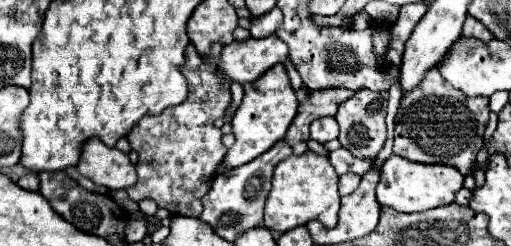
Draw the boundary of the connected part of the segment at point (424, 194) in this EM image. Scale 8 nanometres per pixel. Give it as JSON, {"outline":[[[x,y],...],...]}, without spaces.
{"outline":[[[391,154],[381,168],[381,178],[377,182],[375,194],[381,206],[391,206],[397,212],[425,212],[453,202],[455,192],[461,186],[463,176],[457,168],[449,168],[443,164],[417,164],[397,154]]]}

